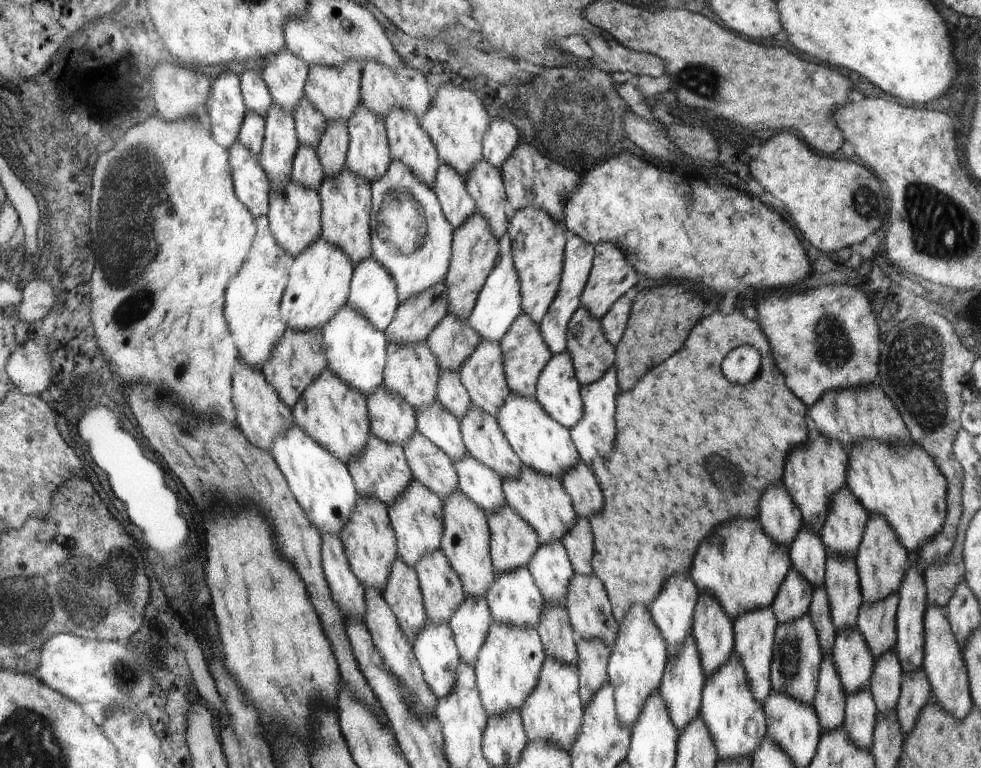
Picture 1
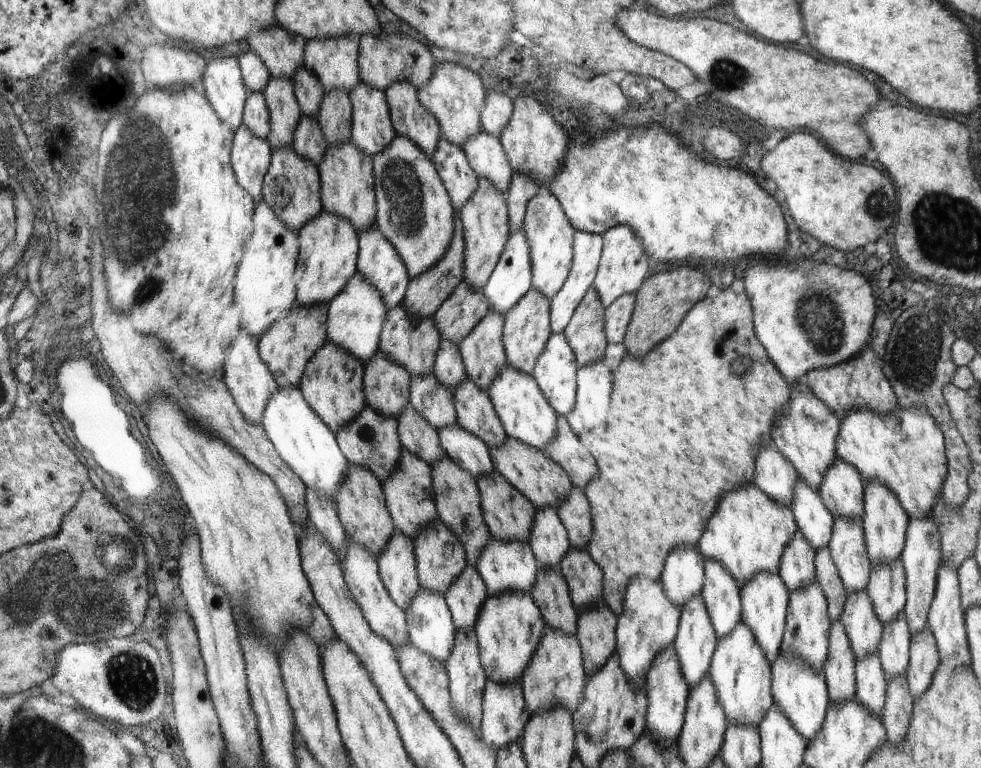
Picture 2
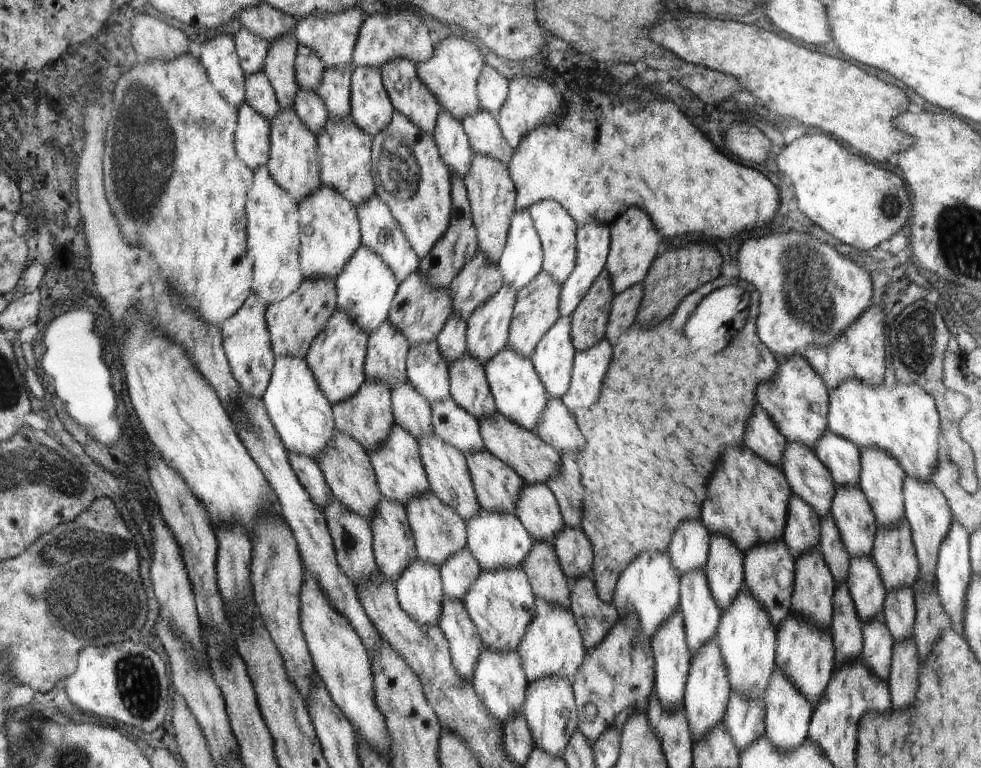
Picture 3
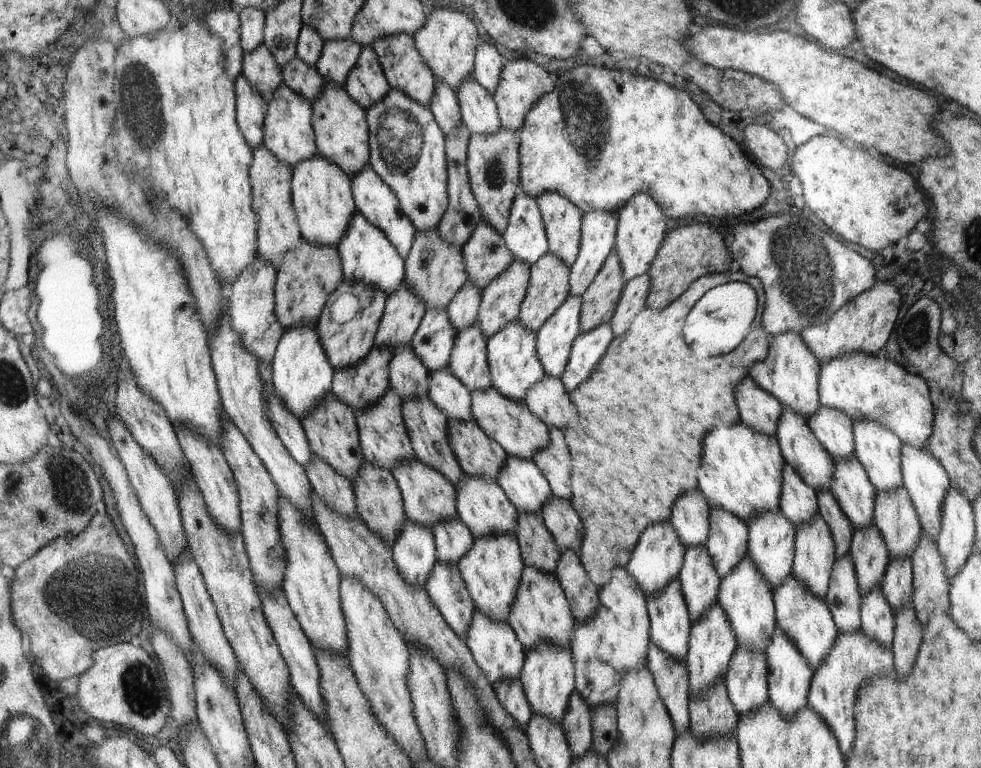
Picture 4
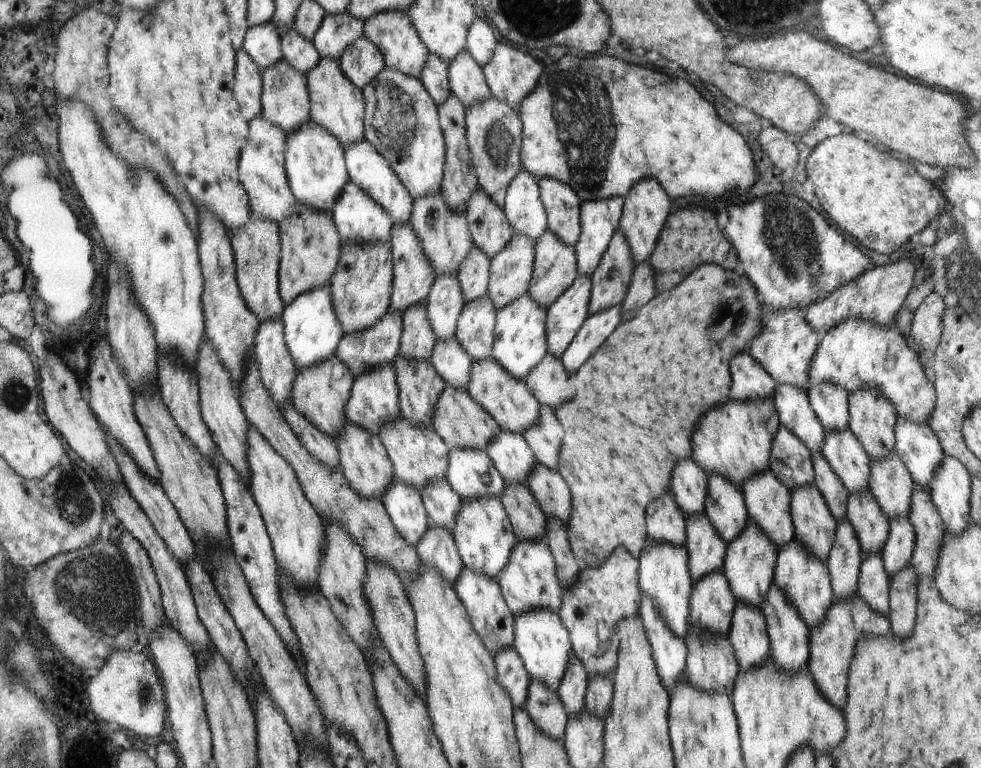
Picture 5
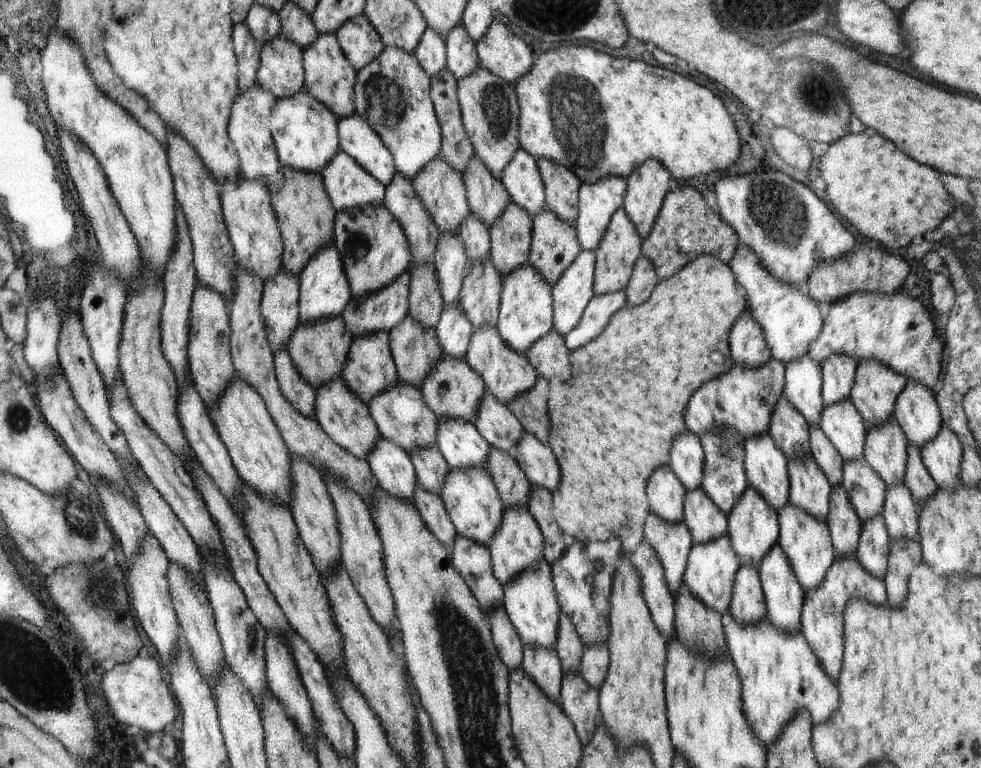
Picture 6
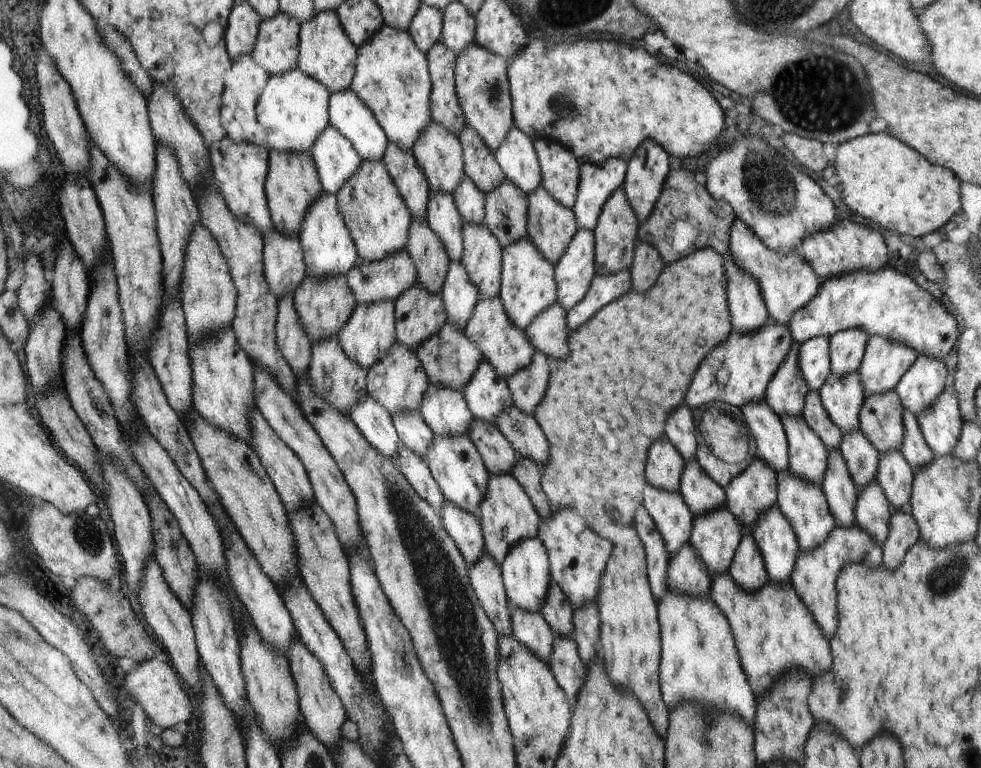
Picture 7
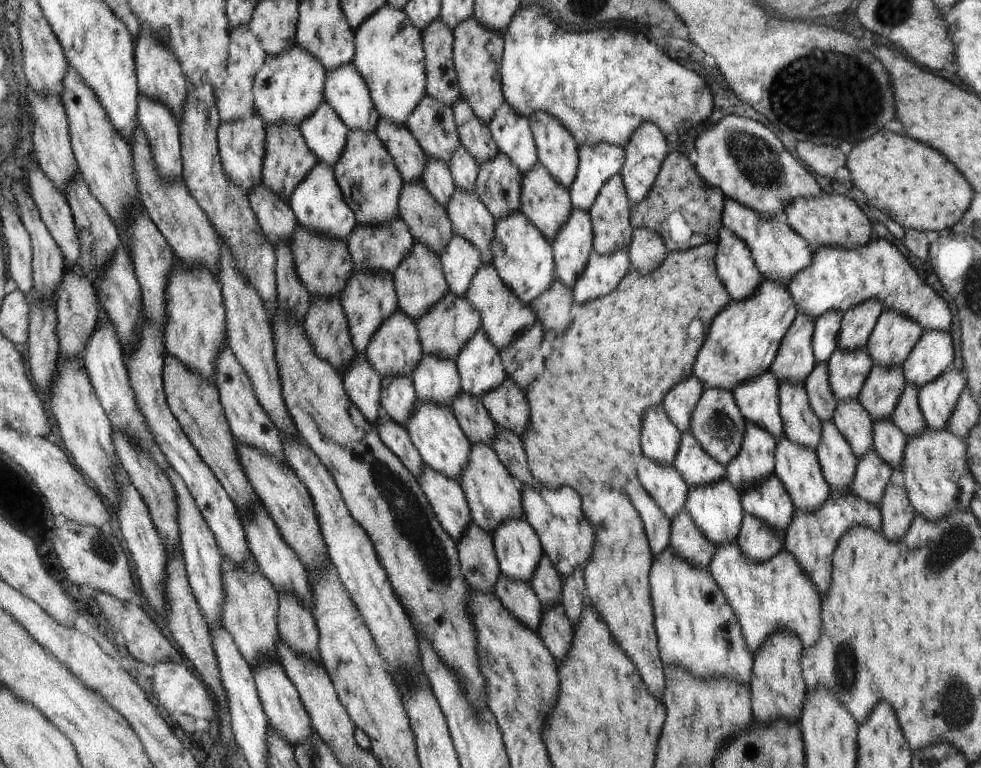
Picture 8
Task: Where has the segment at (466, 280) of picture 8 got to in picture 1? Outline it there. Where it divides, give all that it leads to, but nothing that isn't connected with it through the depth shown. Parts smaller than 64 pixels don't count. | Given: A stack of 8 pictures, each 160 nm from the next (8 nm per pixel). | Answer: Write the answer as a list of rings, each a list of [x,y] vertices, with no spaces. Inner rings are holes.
[[[466,449],[462,458],[455,460],[458,488],[468,495],[486,514],[506,505],[499,474],[476,460]]]

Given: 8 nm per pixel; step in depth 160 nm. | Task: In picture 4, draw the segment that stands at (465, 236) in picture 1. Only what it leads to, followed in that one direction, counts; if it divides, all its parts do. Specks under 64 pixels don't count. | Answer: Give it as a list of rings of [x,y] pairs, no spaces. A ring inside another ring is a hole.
[[[500,127],[495,133],[485,135],[474,133],[467,146],[467,173],[476,202],[482,212],[482,218],[498,232],[506,230],[508,214],[518,195],[518,146],[521,146],[520,133]]]

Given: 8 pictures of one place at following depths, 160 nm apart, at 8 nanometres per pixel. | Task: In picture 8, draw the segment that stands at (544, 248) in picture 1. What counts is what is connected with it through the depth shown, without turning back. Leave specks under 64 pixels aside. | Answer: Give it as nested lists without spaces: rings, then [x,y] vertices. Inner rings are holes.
[[[534,111],[528,119],[538,149],[538,162],[542,163],[561,185],[569,189],[577,173],[577,140],[565,124],[550,113]]]

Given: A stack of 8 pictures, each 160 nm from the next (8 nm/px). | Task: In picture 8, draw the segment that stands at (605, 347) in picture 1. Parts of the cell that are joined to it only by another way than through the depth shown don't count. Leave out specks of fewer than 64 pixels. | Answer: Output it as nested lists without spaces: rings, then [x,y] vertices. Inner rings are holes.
[[[616,175],[616,180],[604,184],[600,200],[595,200],[596,208],[587,210],[594,222],[594,250],[601,255],[628,248],[634,235],[634,226],[630,226],[630,200],[622,179]]]

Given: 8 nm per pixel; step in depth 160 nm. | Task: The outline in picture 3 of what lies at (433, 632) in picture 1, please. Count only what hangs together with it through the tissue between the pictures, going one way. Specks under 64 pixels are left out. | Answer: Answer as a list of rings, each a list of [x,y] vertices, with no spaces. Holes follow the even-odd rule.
[[[417,556],[411,560],[395,582],[399,603],[416,622],[438,625],[443,584],[439,568]]]

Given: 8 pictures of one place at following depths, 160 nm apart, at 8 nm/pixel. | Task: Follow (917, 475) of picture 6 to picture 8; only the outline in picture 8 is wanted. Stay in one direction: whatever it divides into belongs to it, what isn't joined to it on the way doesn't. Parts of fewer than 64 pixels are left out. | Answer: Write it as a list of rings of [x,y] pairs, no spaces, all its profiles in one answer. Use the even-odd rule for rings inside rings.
[[[906,383],[891,421],[908,437],[920,434],[927,426],[918,402],[919,388],[914,383]]]

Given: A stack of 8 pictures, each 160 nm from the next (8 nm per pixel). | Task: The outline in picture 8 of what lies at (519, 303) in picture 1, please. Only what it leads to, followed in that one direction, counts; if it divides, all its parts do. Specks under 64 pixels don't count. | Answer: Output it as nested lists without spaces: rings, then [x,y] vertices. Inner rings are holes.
[[[506,100],[490,119],[489,128],[498,150],[510,157],[522,173],[531,171],[538,163],[538,149],[530,120],[519,115]]]

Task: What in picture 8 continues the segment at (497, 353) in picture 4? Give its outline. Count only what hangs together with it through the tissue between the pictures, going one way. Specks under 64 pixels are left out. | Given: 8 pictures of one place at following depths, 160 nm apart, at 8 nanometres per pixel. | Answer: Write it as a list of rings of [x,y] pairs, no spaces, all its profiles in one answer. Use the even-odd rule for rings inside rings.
[[[520,210],[508,213],[495,222],[491,240],[491,263],[497,268],[504,284],[512,288],[516,296],[527,305],[548,290],[552,281],[556,280],[554,246]]]

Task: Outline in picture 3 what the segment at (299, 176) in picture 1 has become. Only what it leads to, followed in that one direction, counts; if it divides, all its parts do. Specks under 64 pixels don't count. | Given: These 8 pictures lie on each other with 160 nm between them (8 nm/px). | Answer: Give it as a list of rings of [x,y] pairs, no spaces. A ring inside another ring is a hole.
[[[299,89],[293,108],[300,120],[317,136],[326,124],[329,114],[321,96],[314,91]]]

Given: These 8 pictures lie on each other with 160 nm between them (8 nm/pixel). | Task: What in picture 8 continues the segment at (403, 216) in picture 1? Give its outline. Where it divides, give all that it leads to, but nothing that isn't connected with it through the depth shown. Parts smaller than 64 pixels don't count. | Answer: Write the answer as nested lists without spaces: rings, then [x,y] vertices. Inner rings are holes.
[[[388,3],[375,14],[368,15],[355,31],[355,58],[354,66],[367,81],[372,100],[380,112],[380,118],[389,118],[396,124],[406,124],[410,114],[419,106],[423,96],[427,94],[426,49],[420,30],[409,19],[404,9],[397,9]]]

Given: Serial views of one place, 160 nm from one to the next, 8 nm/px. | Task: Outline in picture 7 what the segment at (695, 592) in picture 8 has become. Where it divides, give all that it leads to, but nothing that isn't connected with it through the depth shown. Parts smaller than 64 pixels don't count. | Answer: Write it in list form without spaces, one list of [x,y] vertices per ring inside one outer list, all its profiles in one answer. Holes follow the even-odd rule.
[[[668,584],[666,590],[659,604],[660,628],[664,628],[664,664],[660,664],[660,684],[664,684],[664,700],[668,700],[672,708],[682,700],[696,700],[706,708],[710,702],[710,708],[722,710],[726,706],[744,716],[746,720],[754,720],[756,698],[738,660],[732,628],[724,612],[710,596],[692,596],[670,589]]]

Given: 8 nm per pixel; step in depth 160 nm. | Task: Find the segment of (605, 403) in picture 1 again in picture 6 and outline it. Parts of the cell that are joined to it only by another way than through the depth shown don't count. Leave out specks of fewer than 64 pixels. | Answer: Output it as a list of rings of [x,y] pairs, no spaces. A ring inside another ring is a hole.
[[[624,289],[619,291],[595,295],[591,302],[588,303],[586,310],[583,312],[583,318],[568,334],[563,336],[566,340],[566,346],[570,350],[576,350],[590,340],[594,340],[610,320],[610,316],[626,304],[626,294]]]

